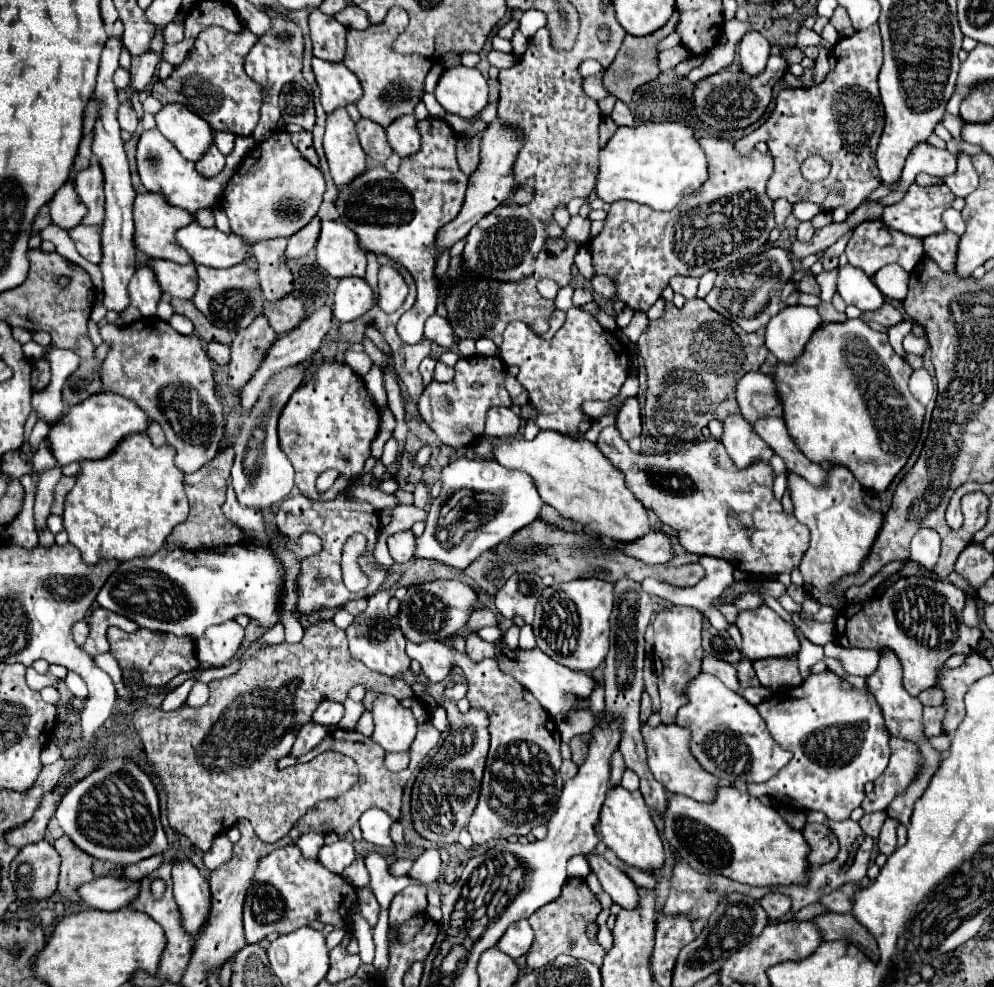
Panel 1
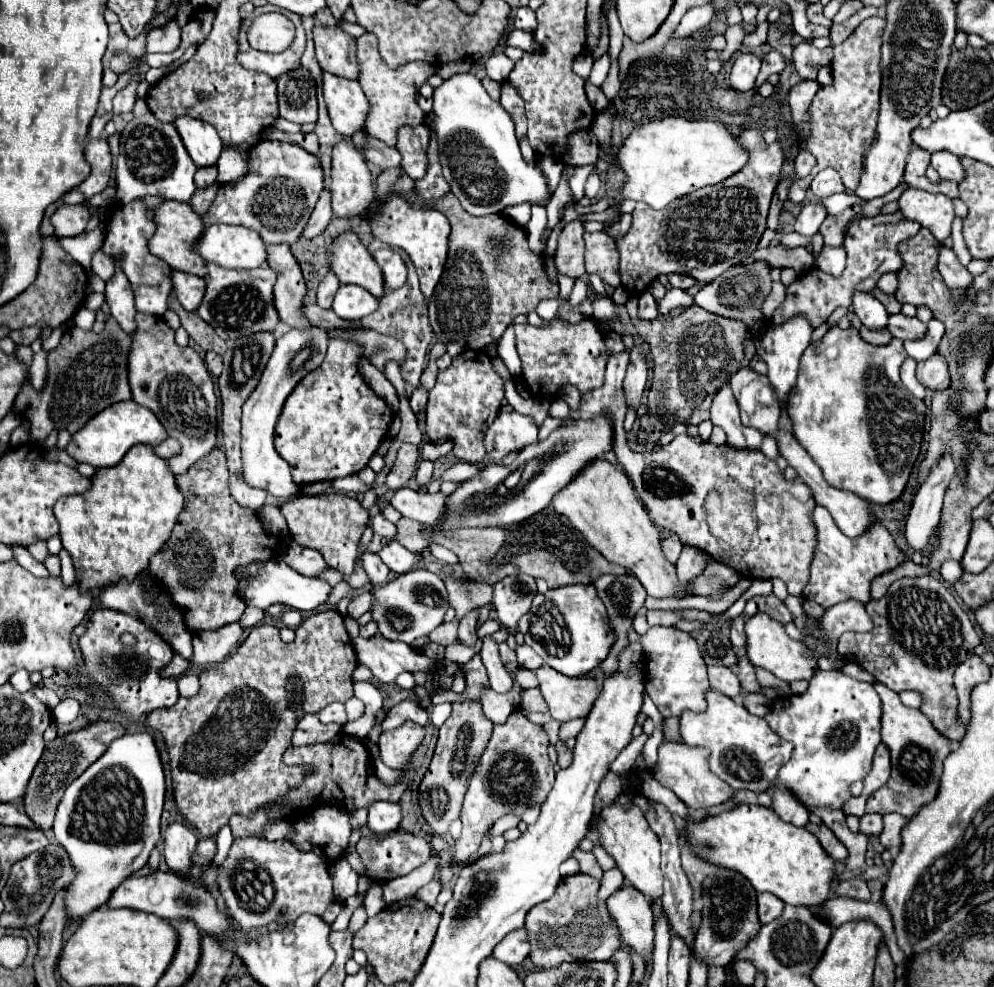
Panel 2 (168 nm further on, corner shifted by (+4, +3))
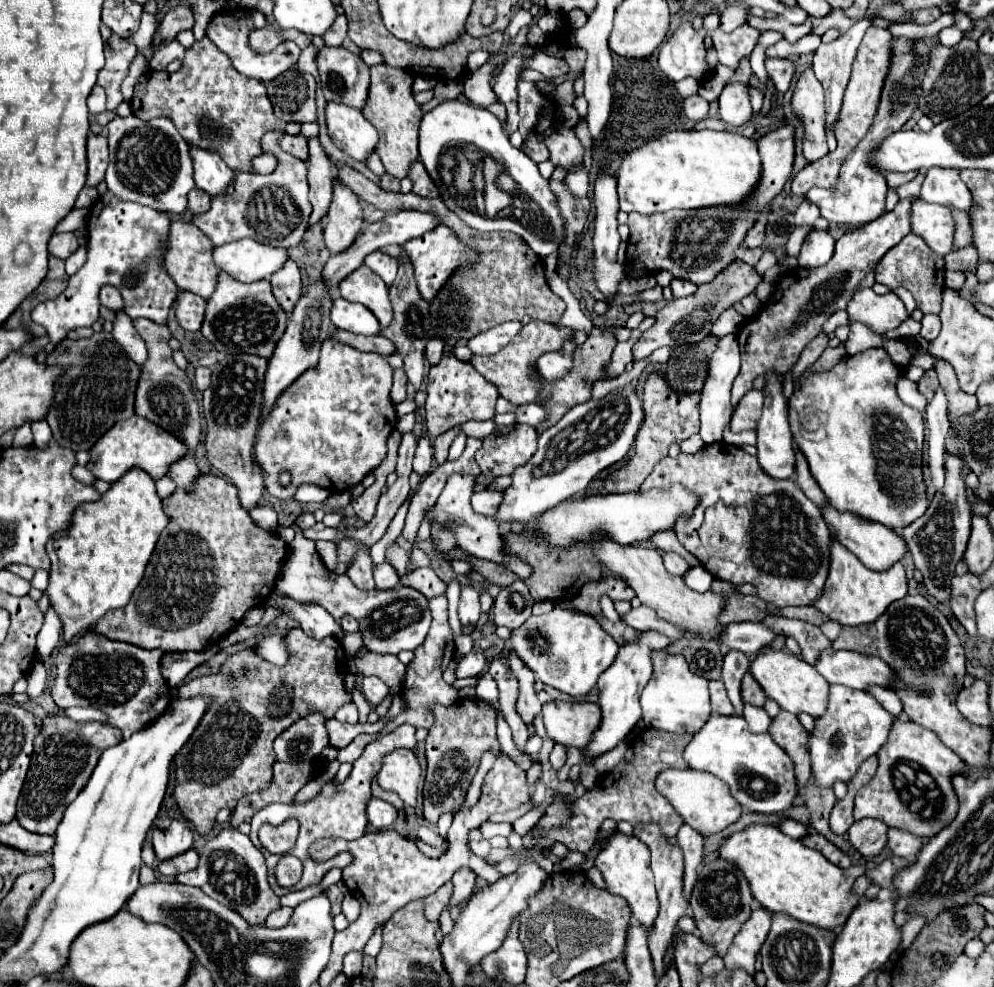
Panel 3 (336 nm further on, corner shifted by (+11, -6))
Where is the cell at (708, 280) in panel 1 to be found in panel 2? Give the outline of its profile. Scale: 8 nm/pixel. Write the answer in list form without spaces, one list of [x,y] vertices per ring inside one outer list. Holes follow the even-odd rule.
[[[672,288],[672,290],[668,290],[666,296],[658,302],[658,312],[670,312],[672,308],[678,308],[678,306],[688,308],[688,306],[692,306],[692,304],[694,304],[694,296],[692,296],[692,294],[688,294],[686,290],[676,290],[676,288]]]

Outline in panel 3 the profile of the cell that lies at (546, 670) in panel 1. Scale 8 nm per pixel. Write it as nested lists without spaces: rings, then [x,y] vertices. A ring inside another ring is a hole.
[[[553,701],[543,705],[543,721],[555,743],[583,751],[601,725],[601,707],[597,703]]]

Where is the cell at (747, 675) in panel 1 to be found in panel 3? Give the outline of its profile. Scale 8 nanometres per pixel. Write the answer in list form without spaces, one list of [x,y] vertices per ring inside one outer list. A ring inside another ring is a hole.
[[[745,673],[743,683],[741,683],[741,693],[743,693],[743,701],[751,703],[751,705],[763,707],[765,701],[767,701],[765,691],[761,689],[761,685],[755,681],[755,677],[751,673]]]

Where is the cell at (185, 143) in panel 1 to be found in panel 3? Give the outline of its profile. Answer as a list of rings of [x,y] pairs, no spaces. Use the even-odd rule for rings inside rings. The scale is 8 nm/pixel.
[[[193,147],[193,163],[195,163],[195,185],[203,189],[207,195],[217,197],[225,195],[229,183],[235,173],[217,157],[215,153],[205,153],[205,149]]]

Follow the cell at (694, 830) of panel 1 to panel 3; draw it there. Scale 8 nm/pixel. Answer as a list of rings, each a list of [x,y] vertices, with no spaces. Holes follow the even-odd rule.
[[[751,825],[733,833],[723,841],[719,851],[721,857],[739,865],[751,885],[753,897],[767,911],[783,911],[803,923],[821,929],[837,929],[845,925],[847,917],[859,903],[859,895],[853,893],[853,883],[865,873],[865,865],[841,869],[821,857],[815,849],[801,845],[801,841],[787,837],[773,825]]]

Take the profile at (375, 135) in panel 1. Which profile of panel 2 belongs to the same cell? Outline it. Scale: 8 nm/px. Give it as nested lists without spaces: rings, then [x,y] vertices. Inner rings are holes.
[[[366,134],[366,144],[360,146],[360,152],[366,156],[366,160],[378,168],[394,168],[400,164],[400,152],[388,144],[384,144],[378,138],[372,138]]]

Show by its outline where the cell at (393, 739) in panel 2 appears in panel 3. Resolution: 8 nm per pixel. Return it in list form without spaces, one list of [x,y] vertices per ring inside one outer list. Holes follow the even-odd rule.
[[[389,753],[385,767],[377,775],[377,783],[385,791],[393,791],[409,807],[417,805],[417,787],[421,777],[421,765],[415,753]]]

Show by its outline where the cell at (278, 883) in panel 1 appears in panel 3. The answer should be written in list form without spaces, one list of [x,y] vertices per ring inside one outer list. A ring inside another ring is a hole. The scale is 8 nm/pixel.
[[[221,827],[207,839],[199,853],[197,869],[173,877],[175,883],[199,887],[211,899],[237,911],[249,925],[263,925],[267,915],[279,909],[279,897],[267,883],[267,865],[263,853],[251,843],[249,835],[235,831],[233,827]]]

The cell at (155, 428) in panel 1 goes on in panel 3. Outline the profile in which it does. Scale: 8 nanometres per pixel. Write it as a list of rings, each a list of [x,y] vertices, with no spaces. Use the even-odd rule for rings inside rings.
[[[187,453],[181,461],[177,461],[177,463],[173,463],[169,467],[169,477],[177,483],[179,489],[185,489],[185,491],[193,489],[199,475],[201,475],[201,471],[199,471],[199,467],[195,463],[193,453]]]

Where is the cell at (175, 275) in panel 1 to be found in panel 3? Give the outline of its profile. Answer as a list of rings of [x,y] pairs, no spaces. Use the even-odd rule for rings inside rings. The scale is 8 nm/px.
[[[181,291],[177,297],[177,307],[175,307],[179,325],[187,331],[193,331],[193,333],[199,331],[201,323],[205,319],[205,305],[207,303],[203,301],[203,297],[197,297],[195,293]]]

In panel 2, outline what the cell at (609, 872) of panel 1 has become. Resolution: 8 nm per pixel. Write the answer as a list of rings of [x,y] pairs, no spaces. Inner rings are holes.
[[[622,884],[610,894],[606,906],[616,918],[624,942],[646,960],[654,946],[654,918],[646,896],[630,884]]]

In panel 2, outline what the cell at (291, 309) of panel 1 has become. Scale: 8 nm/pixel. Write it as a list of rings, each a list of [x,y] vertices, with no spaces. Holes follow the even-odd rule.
[[[304,304],[302,312],[310,320],[310,324],[316,326],[316,328],[336,330],[336,328],[356,328],[358,326],[358,324],[352,324],[352,322],[346,322],[346,320],[338,318],[332,310],[324,310],[324,308],[316,306],[316,304]]]

